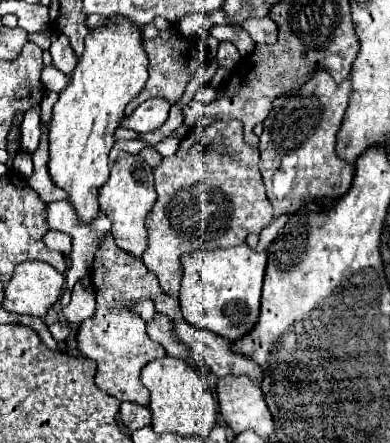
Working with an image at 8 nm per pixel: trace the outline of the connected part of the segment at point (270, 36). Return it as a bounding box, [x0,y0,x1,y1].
[246,18,278,44]

